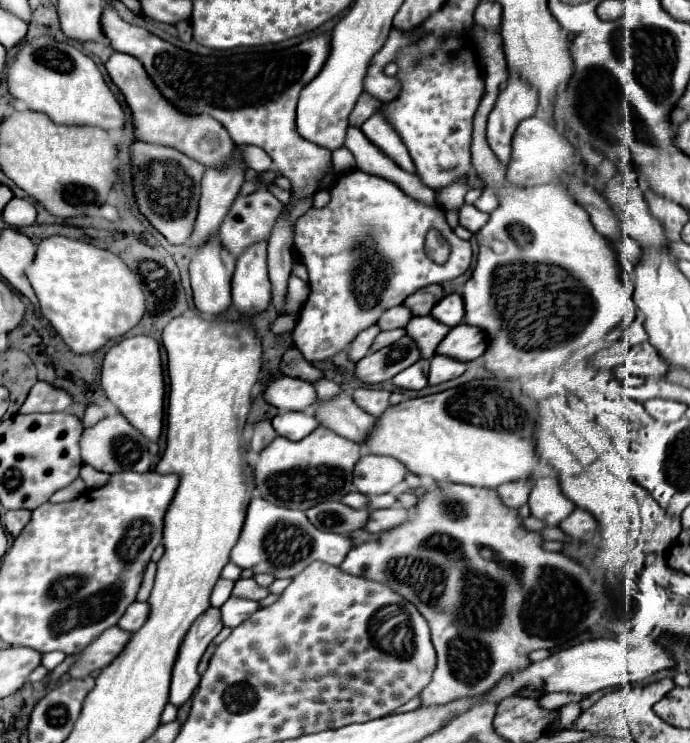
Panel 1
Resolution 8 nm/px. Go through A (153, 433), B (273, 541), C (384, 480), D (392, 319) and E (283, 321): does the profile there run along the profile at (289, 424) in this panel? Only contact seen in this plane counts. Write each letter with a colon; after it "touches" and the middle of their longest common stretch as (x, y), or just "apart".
A: apart
B: apart
C: apart
D: apart
E: apart

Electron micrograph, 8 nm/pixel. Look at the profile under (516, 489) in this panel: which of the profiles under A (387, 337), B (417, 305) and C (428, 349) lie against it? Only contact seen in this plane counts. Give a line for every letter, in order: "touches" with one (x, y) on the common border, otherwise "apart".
A: apart
B: apart
C: apart

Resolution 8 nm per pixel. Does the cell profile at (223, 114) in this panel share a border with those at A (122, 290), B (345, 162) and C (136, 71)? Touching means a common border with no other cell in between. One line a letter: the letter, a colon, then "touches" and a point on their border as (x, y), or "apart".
A: apart
B: touches (331, 161)
C: touches (173, 104)

